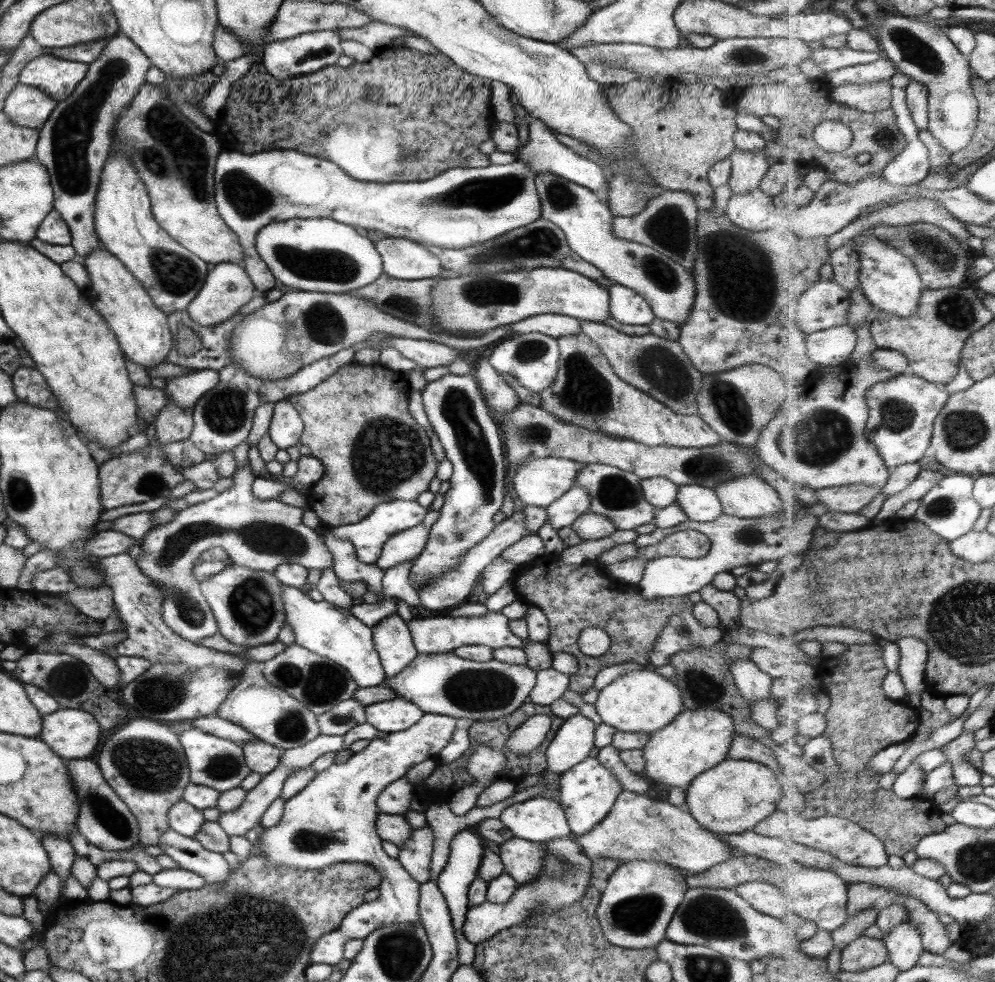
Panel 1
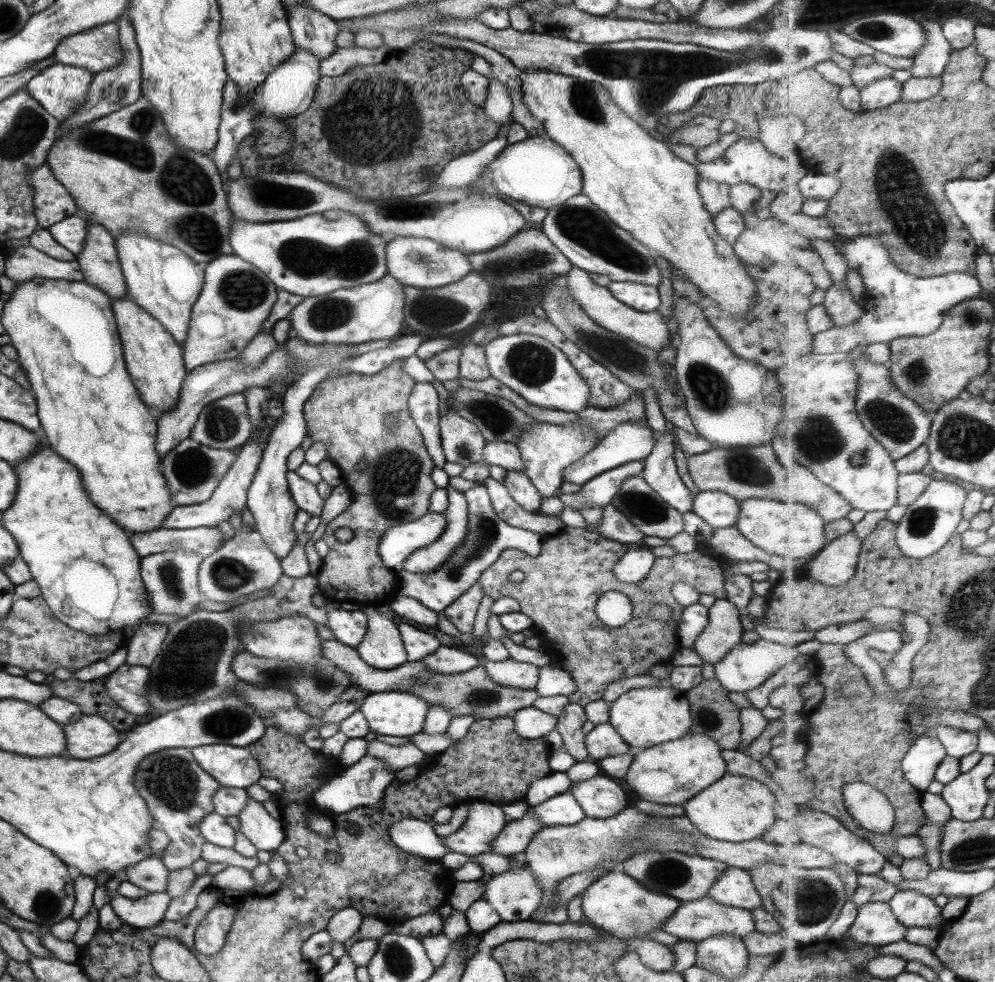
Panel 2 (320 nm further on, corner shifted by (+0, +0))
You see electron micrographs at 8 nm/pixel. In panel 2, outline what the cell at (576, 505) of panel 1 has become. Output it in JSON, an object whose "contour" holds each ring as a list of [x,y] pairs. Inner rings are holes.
{"contour":[[[643,460],[625,463],[584,482],[577,493],[564,494],[557,489],[554,495],[563,506],[570,506],[577,510],[581,505],[604,507],[616,495],[623,481],[630,476],[641,475],[643,467]]]}

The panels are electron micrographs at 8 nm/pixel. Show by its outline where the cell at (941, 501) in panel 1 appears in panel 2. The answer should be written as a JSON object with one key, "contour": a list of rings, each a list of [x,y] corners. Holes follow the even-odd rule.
{"contour":[[[933,480],[927,490],[908,506],[906,516],[898,522],[896,541],[905,556],[925,558],[939,552],[951,540],[964,519],[964,504],[969,488],[945,480]]]}

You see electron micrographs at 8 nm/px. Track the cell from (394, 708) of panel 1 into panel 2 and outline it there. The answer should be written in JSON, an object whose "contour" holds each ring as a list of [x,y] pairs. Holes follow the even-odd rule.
{"contour":[[[407,692],[368,694],[357,707],[375,735],[408,737],[424,730],[427,703]]]}

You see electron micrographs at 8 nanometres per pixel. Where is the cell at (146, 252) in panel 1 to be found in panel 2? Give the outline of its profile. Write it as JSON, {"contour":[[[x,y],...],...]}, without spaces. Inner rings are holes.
{"contour":[[[139,232],[120,233],[121,237],[113,240],[127,295],[139,309],[157,320],[182,347],[188,333],[191,308],[202,289],[203,265],[191,260],[177,248],[147,239]]]}

